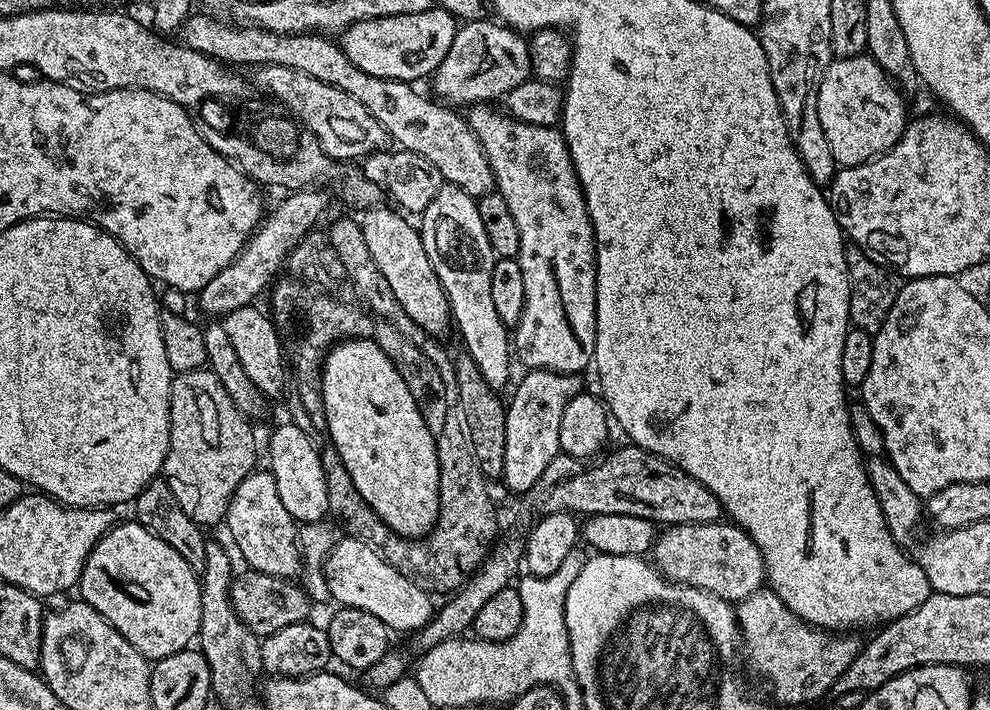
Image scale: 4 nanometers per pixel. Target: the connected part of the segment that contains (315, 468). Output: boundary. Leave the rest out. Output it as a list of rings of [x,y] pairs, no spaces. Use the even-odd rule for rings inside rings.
[[[284,424],[273,430],[268,440],[267,467],[274,474],[282,506],[286,506],[286,510],[290,510],[290,514],[301,525],[318,522],[329,515],[326,474],[320,461],[320,452],[298,425]]]

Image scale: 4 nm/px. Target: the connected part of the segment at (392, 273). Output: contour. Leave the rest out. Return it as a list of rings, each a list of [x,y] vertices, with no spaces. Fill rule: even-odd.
[[[372,208],[362,216],[360,229],[366,238],[366,246],[370,254],[374,254],[378,270],[382,270],[386,282],[390,282],[394,298],[402,302],[402,310],[406,310],[406,314],[410,314],[410,318],[414,318],[429,336],[443,337],[443,332],[453,323],[446,290],[442,288],[442,282],[438,282],[434,266],[430,266],[430,258],[426,258],[426,246],[422,246],[417,225],[413,221],[411,224],[407,215],[388,208]]]

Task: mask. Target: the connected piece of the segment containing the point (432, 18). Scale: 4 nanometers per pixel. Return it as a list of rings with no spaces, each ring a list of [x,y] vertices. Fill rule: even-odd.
[[[434,6],[418,14],[354,22],[342,33],[342,47],[346,58],[350,58],[350,62],[354,62],[358,70],[366,70],[366,74],[374,74],[378,78],[420,82],[416,80],[423,76],[424,79],[431,77],[442,58],[446,58],[446,50],[450,50],[450,42],[454,42],[457,27],[457,17],[444,8]]]

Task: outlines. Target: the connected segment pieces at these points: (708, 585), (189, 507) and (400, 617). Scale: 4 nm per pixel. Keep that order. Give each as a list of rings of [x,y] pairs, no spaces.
[[[731,522],[673,524],[665,527],[656,537],[650,560],[676,584],[706,590],[729,602],[750,598],[750,594],[766,584],[762,550],[758,550],[750,534]]]
[[[207,367],[189,372],[178,372],[172,377],[170,390],[170,442],[168,453],[164,459],[162,469],[170,490],[181,503],[194,523],[199,526],[216,524],[228,515],[228,504],[232,501],[234,490],[257,467],[256,464],[256,436],[252,433],[249,417],[234,406],[230,394],[226,394],[226,386],[218,382],[218,378]]]
[[[343,538],[338,541],[325,558],[324,574],[331,599],[337,605],[366,610],[383,621],[389,619],[388,608],[392,608],[397,626],[409,634],[425,627],[434,615],[433,597],[412,576],[404,576],[399,568],[388,564],[383,556],[374,554],[374,550],[361,540]]]

